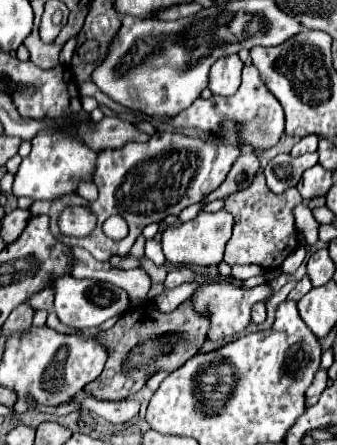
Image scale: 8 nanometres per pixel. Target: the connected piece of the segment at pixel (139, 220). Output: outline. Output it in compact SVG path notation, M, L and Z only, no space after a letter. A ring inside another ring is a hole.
M223 121L221 135L215 135L213 139L191 137L183 133L155 133L147 143L127 143L121 149L103 149L99 153L99 161L93 177L95 185L99 187L97 201L87 203L77 193L71 193L69 197L61 197L55 201L35 201L29 211L31 215L43 215L43 213L47 215L47 209L49 209L51 233L65 245L83 247L99 261L107 261L111 255L123 257L131 251L133 241L141 235L145 225L153 221L159 223L169 213L179 215L185 207L189 207L191 203L199 203L203 197L215 191L225 181L225 175L235 163L235 157L239 157L241 149L243 145L233 121ZM67 205L81 205L81 207L93 209L93 213L97 215L97 227L85 237L63 235L59 231L57 217ZM111 215L121 215L125 217L125 221L129 221L129 235L121 241L109 239L101 229L103 221Z

